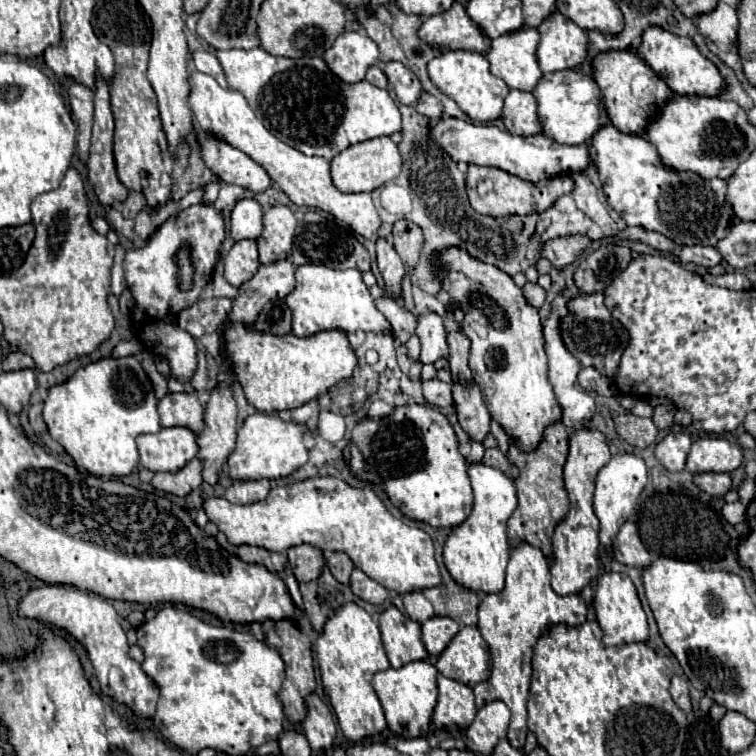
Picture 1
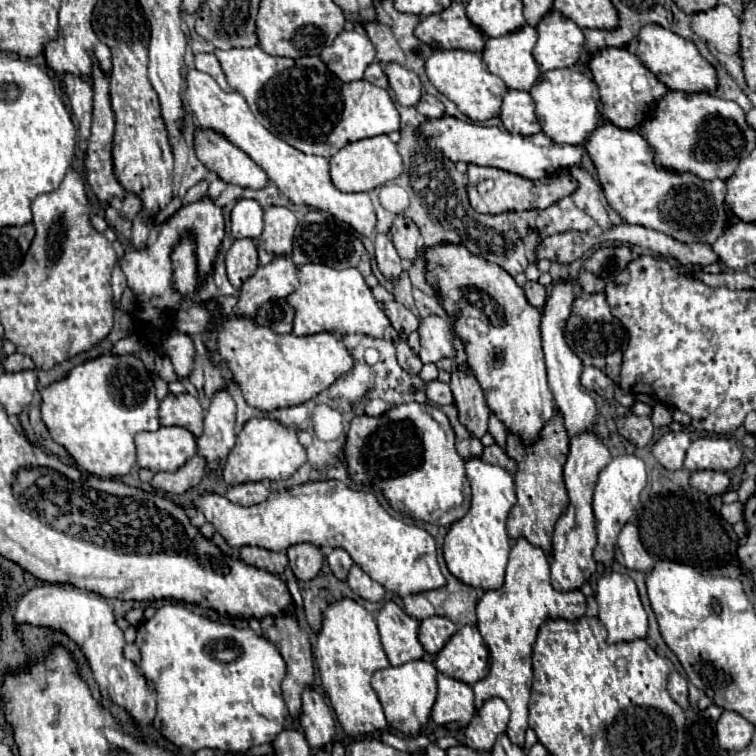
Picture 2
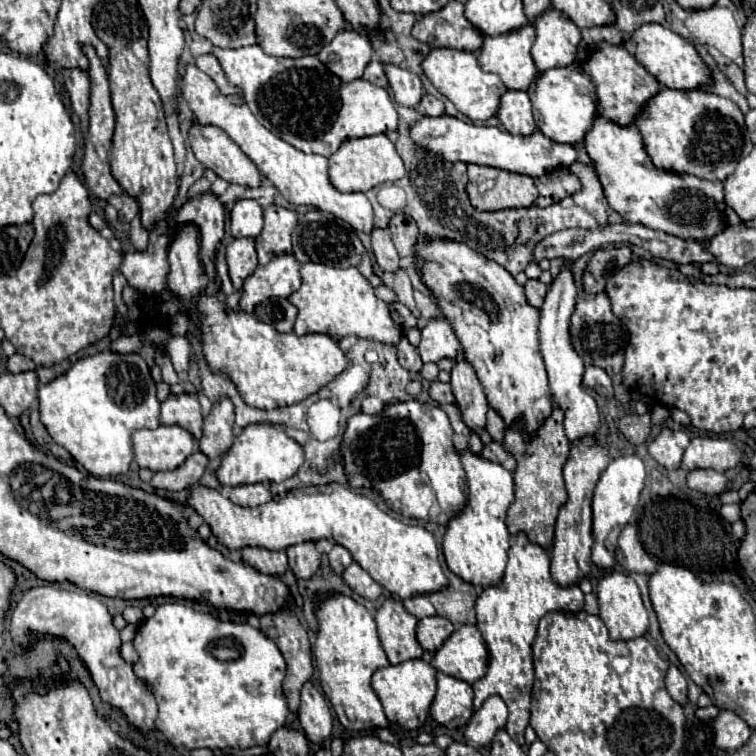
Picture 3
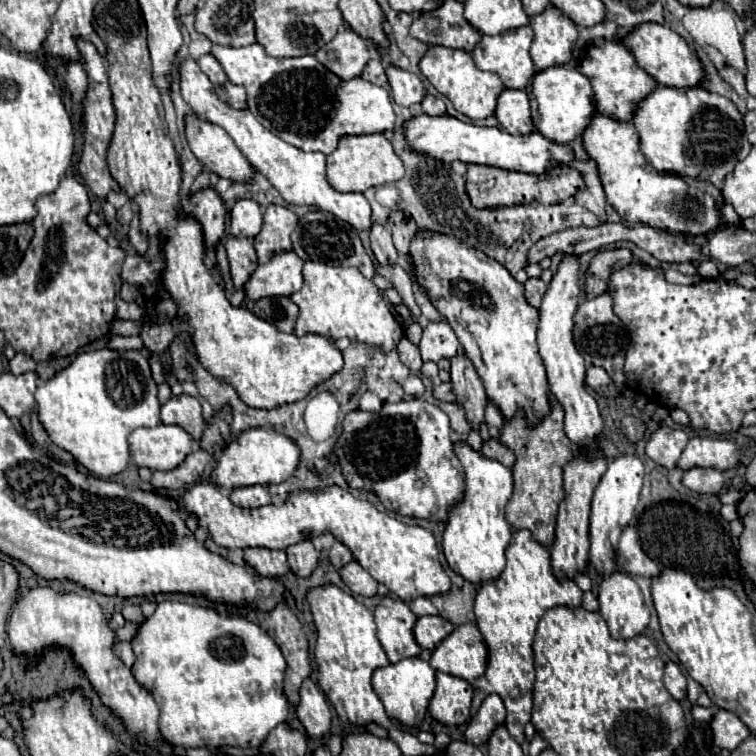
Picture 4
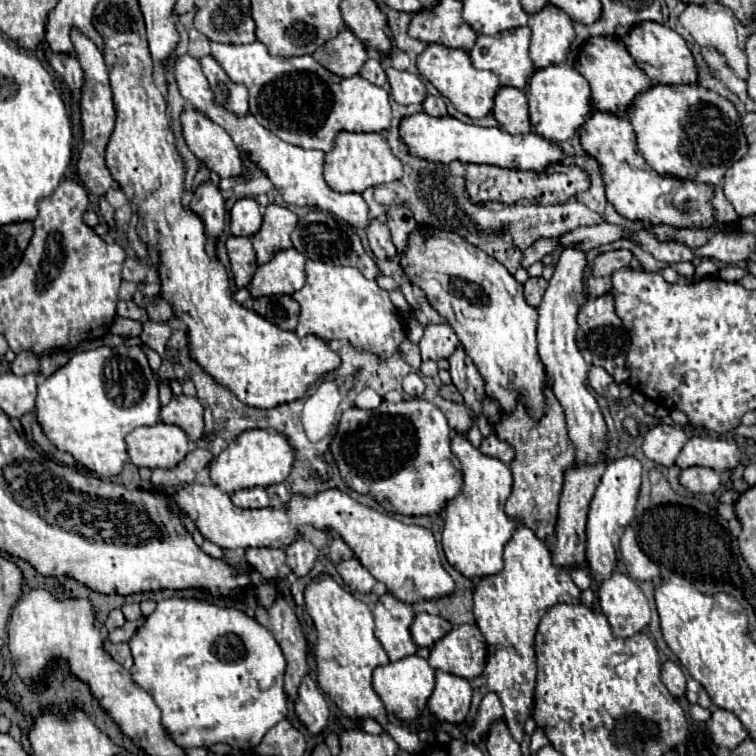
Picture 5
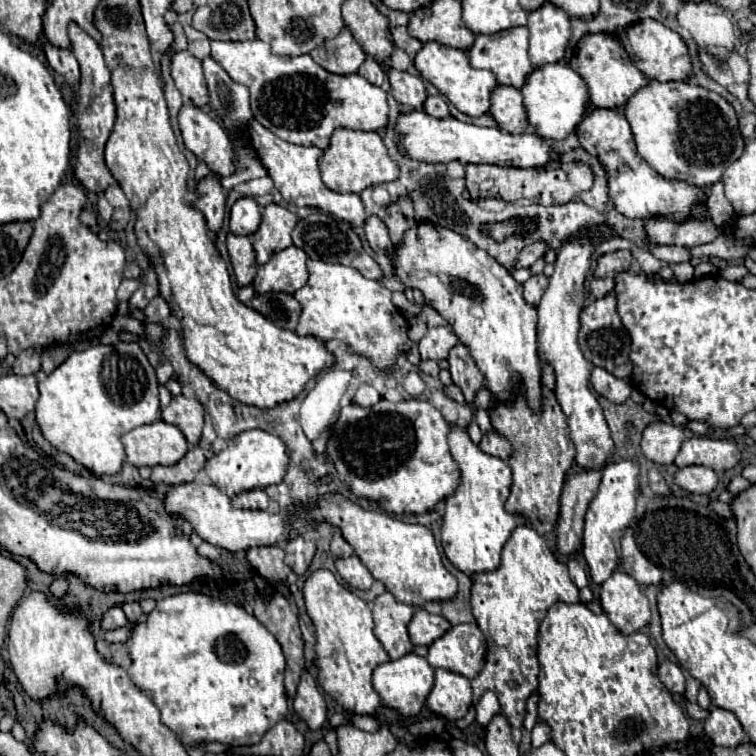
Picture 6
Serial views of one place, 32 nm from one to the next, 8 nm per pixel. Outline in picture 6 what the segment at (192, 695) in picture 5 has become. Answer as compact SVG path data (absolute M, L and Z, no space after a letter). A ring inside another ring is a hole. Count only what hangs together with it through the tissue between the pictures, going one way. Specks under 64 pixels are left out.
M188 590L188 592L180 592L180 594L172 594L168 598L162 598L156 602L156 608L146 616L146 622L138 622L134 626L132 636L126 642L126 648L128 648L128 656L132 660L132 664L126 672L130 674L132 682L152 698L152 702L160 710L162 724L166 724L170 730L174 730L184 746L192 746L200 740L222 742L222 744L232 744L232 746L252 746L252 744L258 744L262 740L262 736L272 726L276 726L280 720L284 720L288 714L288 696L286 696L284 687L286 660L282 654L282 648L278 646L278 640L258 622L256 616L250 616L242 606L238 606L230 600L218 600L202 590Z

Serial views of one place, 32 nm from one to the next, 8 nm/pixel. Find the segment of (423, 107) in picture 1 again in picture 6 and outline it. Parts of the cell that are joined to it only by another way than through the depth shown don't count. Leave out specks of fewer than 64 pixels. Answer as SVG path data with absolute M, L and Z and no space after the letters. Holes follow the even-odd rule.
M428 96L426 102L424 102L424 110L434 118L448 118L450 116L448 104L440 96Z

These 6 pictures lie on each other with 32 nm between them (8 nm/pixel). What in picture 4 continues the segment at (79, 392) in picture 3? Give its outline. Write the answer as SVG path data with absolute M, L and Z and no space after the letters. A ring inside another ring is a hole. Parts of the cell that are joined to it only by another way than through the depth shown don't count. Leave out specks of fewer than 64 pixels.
M100 348L94 352L78 354L64 370L56 372L50 380L38 386L36 404L38 420L42 422L50 440L58 448L70 452L78 464L82 464L90 474L98 478L110 478L126 470L126 464L130 460L128 436L132 430L140 426L152 428L160 424L160 402L156 382L150 374L148 358L140 350L122 350L122 354L118 354L116 350Z

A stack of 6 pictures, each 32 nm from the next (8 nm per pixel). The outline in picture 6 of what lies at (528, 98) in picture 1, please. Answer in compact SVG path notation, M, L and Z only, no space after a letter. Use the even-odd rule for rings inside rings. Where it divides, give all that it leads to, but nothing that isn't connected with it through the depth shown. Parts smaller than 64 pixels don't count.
M498 84L490 92L488 114L498 122L498 126L510 134L522 134L528 130L528 118L522 104L520 90L512 86Z

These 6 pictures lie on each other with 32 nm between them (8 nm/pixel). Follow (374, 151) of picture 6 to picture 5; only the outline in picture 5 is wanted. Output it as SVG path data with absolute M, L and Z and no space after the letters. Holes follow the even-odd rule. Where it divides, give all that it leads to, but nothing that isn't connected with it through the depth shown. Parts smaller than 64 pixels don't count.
M342 132L334 148L324 156L324 180L336 192L364 192L370 186L394 182L402 176L402 164L392 156L386 140L376 132Z

